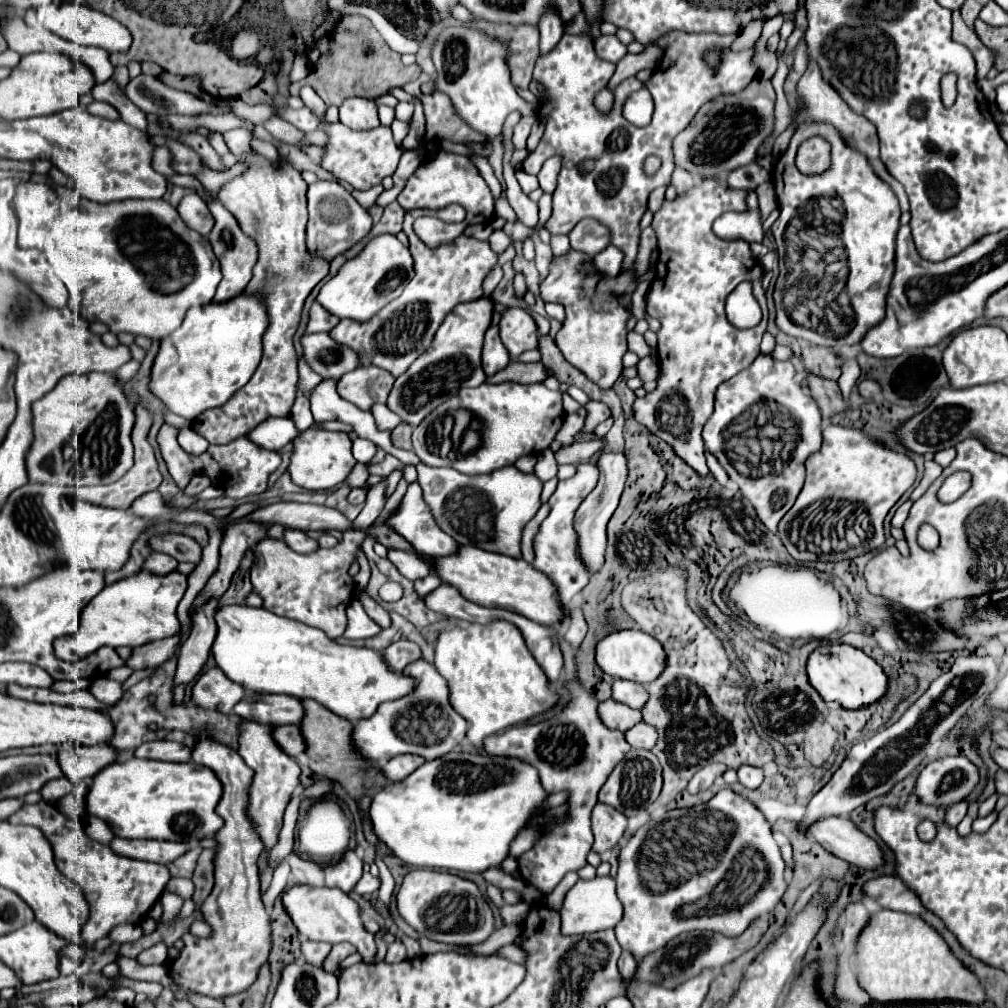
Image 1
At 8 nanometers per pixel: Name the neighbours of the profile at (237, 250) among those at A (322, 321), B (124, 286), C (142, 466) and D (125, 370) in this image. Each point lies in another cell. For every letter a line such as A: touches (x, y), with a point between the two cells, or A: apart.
A: apart
B: touches (218, 263)
C: apart
D: apart

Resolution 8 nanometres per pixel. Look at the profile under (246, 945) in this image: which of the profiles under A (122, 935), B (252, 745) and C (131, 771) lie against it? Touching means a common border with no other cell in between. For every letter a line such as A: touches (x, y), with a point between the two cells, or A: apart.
A: apart
B: touches (247, 800)
C: touches (220, 796)

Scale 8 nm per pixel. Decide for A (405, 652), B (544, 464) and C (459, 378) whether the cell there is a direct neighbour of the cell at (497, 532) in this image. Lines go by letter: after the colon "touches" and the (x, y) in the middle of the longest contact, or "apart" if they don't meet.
A: apart
B: touches (538, 477)
C: apart

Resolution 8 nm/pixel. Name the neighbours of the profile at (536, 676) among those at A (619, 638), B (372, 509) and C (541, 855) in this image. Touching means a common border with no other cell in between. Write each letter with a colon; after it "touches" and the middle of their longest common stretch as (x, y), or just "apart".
A: apart
B: apart
C: touches (502, 730)

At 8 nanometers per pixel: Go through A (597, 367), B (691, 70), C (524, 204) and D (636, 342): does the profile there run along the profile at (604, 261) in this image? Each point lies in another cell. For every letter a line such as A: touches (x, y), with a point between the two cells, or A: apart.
A: touches (602, 272)
B: touches (621, 252)
C: apart
D: apart

